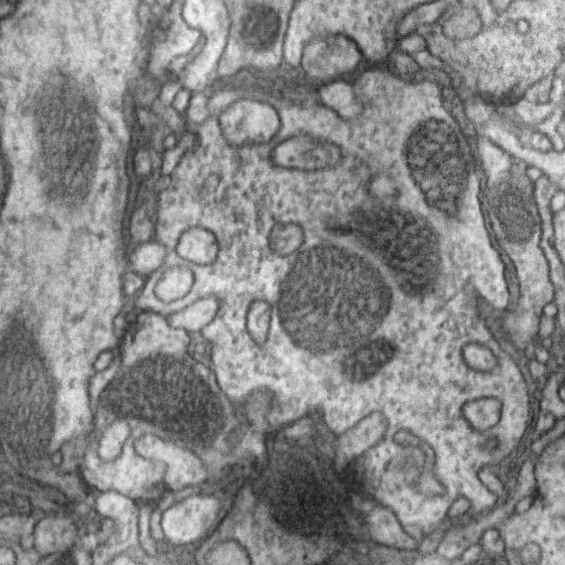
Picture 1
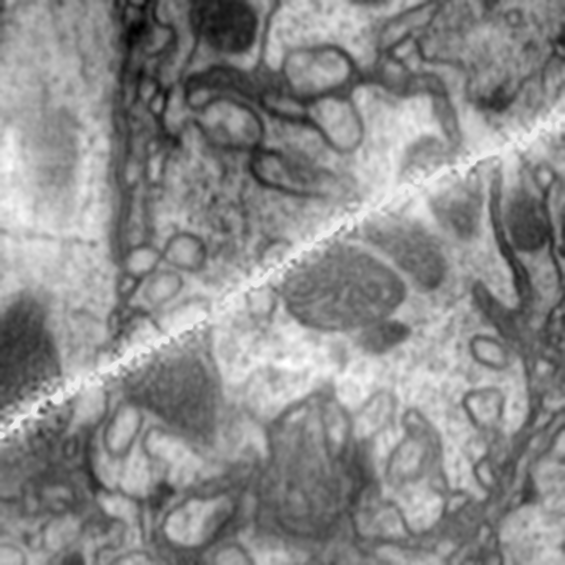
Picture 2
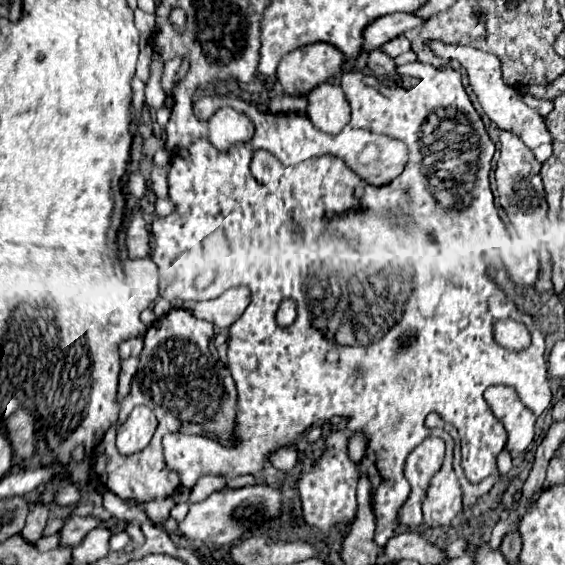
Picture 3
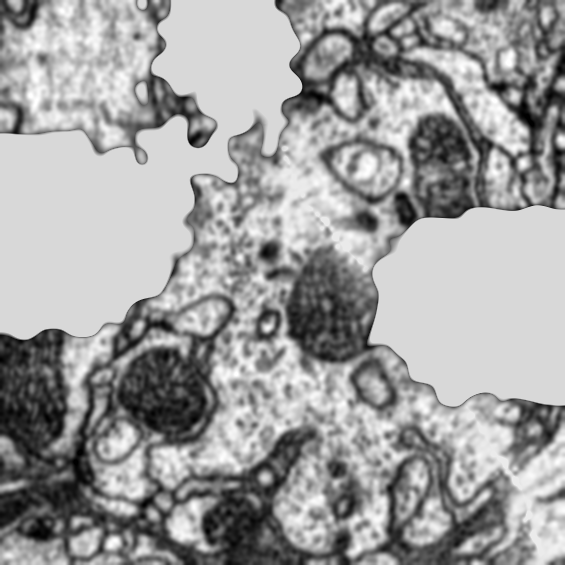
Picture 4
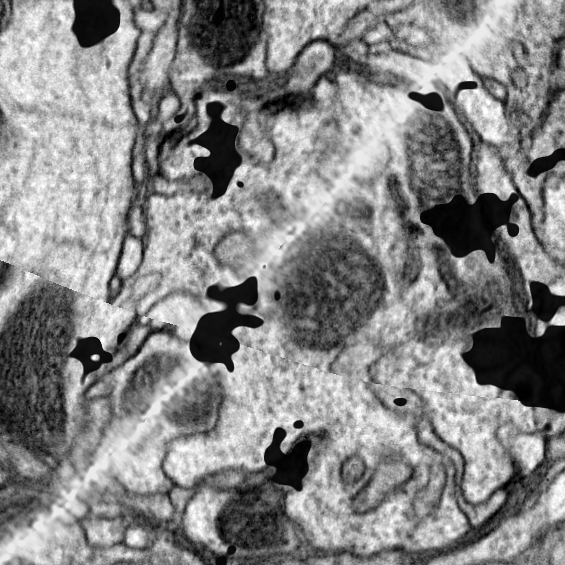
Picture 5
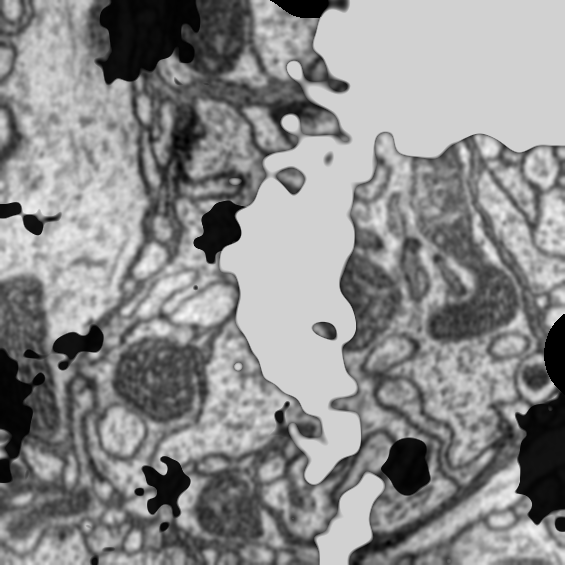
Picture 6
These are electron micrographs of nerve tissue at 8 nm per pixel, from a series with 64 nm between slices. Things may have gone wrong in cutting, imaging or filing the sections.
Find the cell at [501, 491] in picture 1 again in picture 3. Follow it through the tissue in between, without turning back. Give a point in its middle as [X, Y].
[505, 462]

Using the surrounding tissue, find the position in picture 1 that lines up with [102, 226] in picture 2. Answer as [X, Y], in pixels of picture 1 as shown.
[114, 216]

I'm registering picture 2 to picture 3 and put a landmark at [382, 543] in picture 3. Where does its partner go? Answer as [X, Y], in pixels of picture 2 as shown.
[364, 550]

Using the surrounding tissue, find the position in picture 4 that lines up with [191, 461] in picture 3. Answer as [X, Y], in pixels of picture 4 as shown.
[173, 469]

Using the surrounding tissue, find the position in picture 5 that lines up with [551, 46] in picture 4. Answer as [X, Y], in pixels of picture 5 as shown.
[537, 42]

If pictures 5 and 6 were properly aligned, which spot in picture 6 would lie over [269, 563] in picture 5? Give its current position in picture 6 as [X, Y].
[245, 551]

